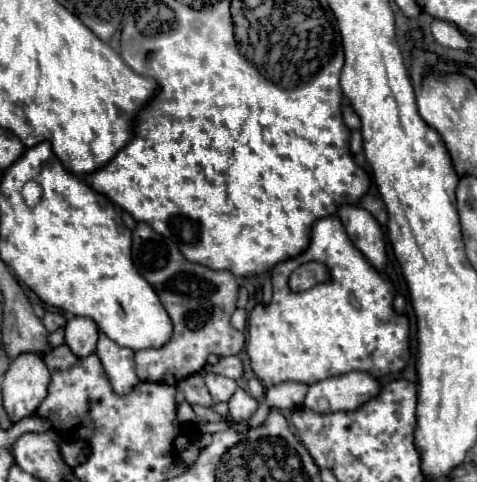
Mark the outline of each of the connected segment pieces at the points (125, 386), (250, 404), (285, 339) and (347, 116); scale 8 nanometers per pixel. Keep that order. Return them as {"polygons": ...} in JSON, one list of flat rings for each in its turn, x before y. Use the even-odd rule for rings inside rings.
{"polygons":[[[99,333,97,355,99,355,99,359,101,359,101,363,109,375,109,381,111,381,115,393,125,395,139,383,131,349,119,347,105,333]],[[237,389,237,393,231,397,229,401,229,415,233,421,245,423,253,417,253,413,257,411,257,399,251,397,249,393,245,393,243,389]],[[337,217,319,219,313,225,311,243,307,253,279,263,271,271,273,283,273,301,263,307,257,305,249,317,249,339,247,355,251,359,251,369,263,383,263,387,273,387,283,381,315,383,333,375,343,375,349,371,367,371,375,377,397,373,407,365,409,359,409,321,405,315,393,311,393,285,377,269,373,269,367,259,353,247,341,221],[305,261,321,261,331,271,331,281,315,285,307,291,293,293,287,285,289,275]],[[347,103,343,105,343,119,345,119,345,125,349,129,359,129,361,127,361,119,357,117,357,113]]]}

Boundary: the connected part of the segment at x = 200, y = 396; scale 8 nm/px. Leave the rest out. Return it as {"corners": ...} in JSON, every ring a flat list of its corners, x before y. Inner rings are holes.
{"corners":[[199,373,179,381,177,389,185,393,185,399,191,405,203,405,203,407,213,407,215,405,215,401,211,399,211,395,209,395,209,391,205,387,205,381,203,381,203,377]]}

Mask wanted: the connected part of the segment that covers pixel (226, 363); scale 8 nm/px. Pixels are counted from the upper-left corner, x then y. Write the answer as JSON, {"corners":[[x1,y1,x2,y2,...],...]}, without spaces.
{"corners":[[223,357,219,359,217,365,207,365,205,369,219,373,223,377,229,377,229,379,239,379,243,375,243,363,239,357]]}

